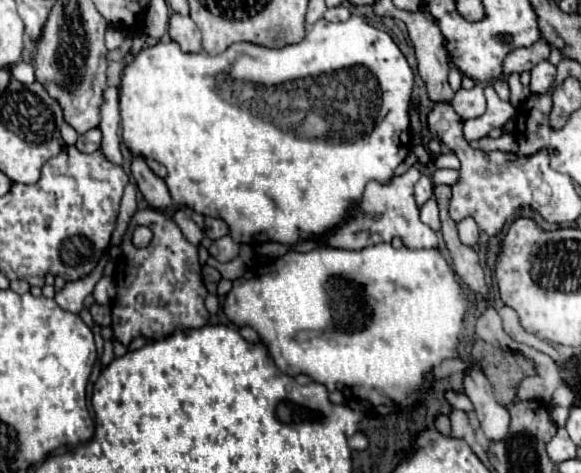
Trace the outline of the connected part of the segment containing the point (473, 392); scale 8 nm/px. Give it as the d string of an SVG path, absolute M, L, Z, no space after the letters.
M473 366L469 376L465 376L465 394L471 398L475 406L481 430L485 432L487 440L491 442L503 440L509 434L509 424L511 424L509 412L507 408L497 404L491 384L477 366Z

